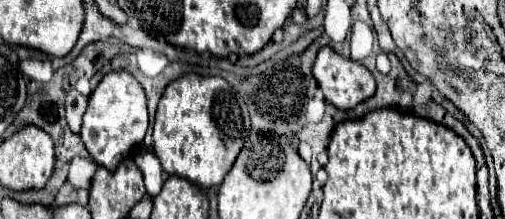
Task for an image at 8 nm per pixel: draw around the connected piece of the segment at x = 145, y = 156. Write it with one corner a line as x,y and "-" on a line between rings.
143,150
135,156
135,164
139,166
139,170
145,176
145,186
147,186
147,194
149,196
157,196
163,188
163,170
159,160
155,158
155,154
151,150

